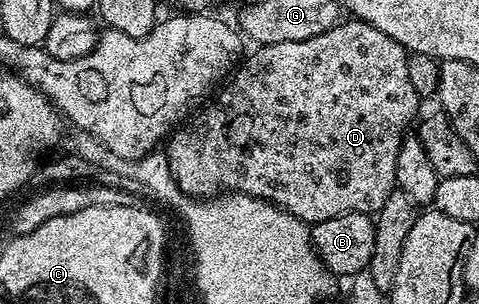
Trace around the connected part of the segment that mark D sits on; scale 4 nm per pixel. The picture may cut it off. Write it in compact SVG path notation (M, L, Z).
M347 19L321 35L313 35L313 39L261 45L254 51L256 53L248 52L242 58L241 64L230 74L226 84L214 94L215 102L208 109L201 110L199 114L195 113L182 128L172 132L166 142L167 166L171 169L173 179L179 184L180 191L192 199L210 199L220 196L221 191L244 193L250 197L260 197L263 201L269 201L278 209L292 213L297 219L308 223L333 219L337 215L346 213L368 215L378 213L385 199L389 199L389 195L396 192L397 151L403 146L403 138L410 130L407 128L410 127L411 120L413 125L416 120L415 112L421 105L417 91L413 91L413 83L409 83L407 50L401 43L397 43L397 39L389 39L385 31L377 31L377 27L364 21Z

